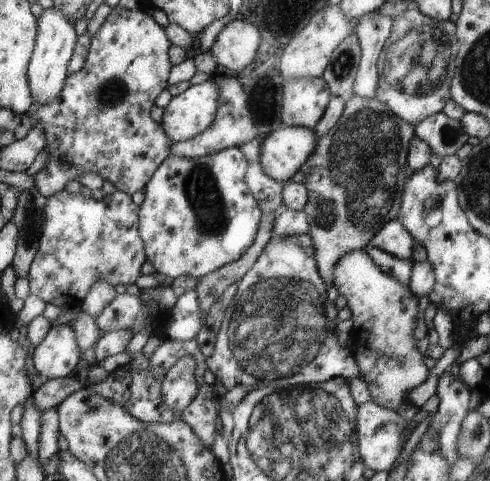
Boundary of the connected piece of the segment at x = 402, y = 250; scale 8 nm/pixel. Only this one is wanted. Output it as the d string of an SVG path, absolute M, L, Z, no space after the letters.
M397 217L379 228L378 233L368 242L366 249L376 248L400 259L410 259L413 264L414 245L414 238Z

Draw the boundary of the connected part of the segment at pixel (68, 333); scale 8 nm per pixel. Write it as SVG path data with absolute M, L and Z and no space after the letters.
M69 324L53 325L48 335L34 348L34 367L50 379L72 375L81 360L81 349Z

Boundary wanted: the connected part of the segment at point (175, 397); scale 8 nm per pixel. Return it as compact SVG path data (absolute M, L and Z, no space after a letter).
M182 356L165 375L161 383L161 394L165 404L173 412L180 413L192 404L199 392L194 356Z

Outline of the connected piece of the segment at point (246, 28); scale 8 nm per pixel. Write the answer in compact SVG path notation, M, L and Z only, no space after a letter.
M239 17L224 26L211 52L215 55L218 64L240 73L253 63L254 58L257 58L259 46L258 28Z

